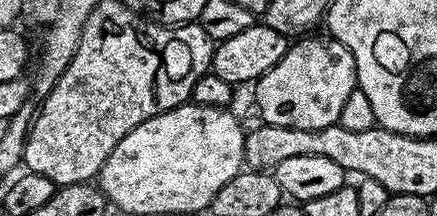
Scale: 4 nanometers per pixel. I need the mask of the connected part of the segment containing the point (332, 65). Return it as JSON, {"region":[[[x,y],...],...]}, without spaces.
{"region":[[[314,36],[311,40],[295,39],[287,47],[284,58],[280,58],[280,62],[276,62],[276,66],[272,66],[272,70],[264,73],[253,85],[254,100],[258,103],[258,112],[265,123],[272,126],[288,126],[296,130],[320,130],[337,124],[340,109],[344,107],[344,101],[348,99],[348,94],[352,94],[358,82],[356,62],[341,42],[323,36]]]}

